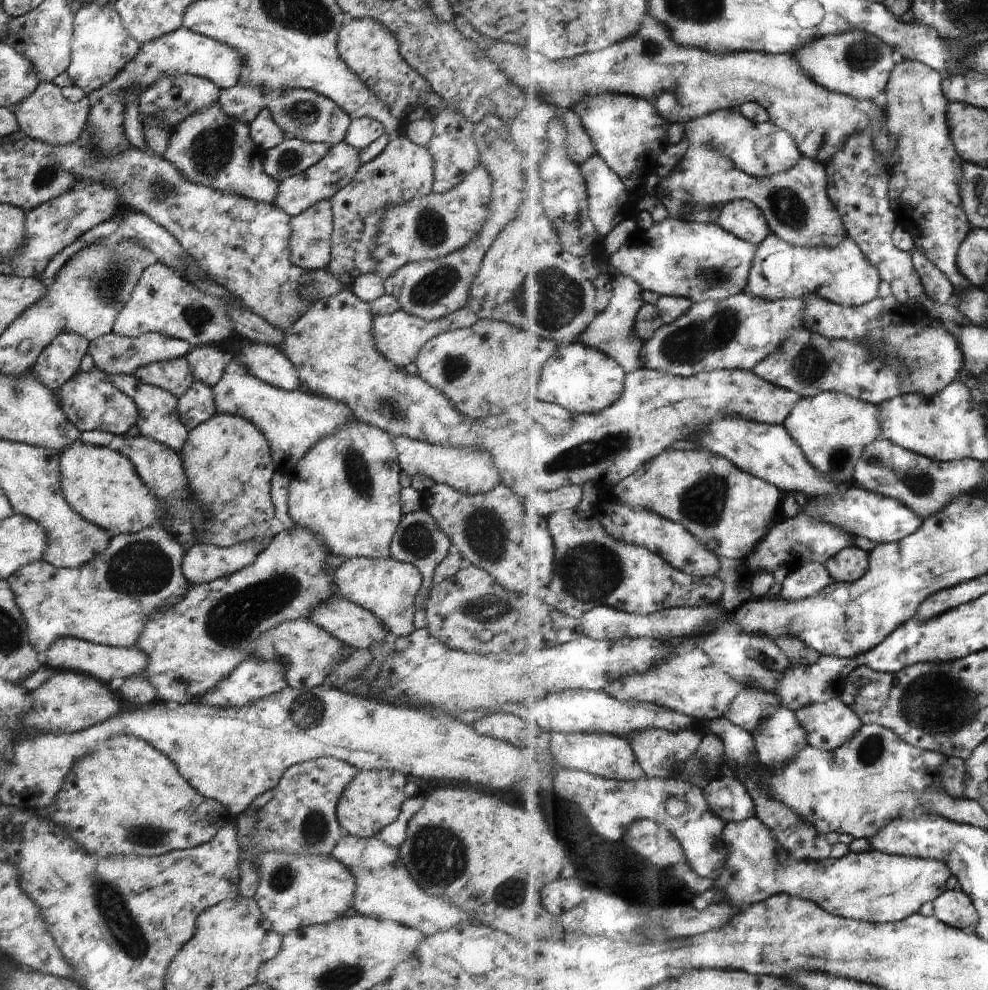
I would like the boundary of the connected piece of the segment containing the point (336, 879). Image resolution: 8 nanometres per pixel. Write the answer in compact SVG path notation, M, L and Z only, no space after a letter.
M263 852L255 863L260 883L253 900L277 934L284 936L294 930L333 922L345 917L346 911L353 907L355 879L331 855L296 857Z

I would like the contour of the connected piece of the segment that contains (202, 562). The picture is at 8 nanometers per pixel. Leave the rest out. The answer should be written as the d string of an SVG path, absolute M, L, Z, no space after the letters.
M254 542L232 547L195 543L181 559L181 570L189 584L210 583L249 566L264 548Z

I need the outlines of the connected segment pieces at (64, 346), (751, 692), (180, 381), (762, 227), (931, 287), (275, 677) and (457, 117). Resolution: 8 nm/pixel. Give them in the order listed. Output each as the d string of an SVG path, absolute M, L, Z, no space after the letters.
M61 333L40 352L33 374L53 392L59 390L79 370L89 342L75 333Z
M758 687L744 690L723 718L733 721L746 731L754 733L763 724L768 715L781 706L780 700L772 691Z
M184 357L143 367L136 371L134 376L148 385L169 391L176 398L184 395L194 382Z
M740 200L724 205L719 226L745 242L760 245L772 233L767 217L751 201Z
M916 248L912 253L913 262L919 271L927 292L940 303L951 303L957 290L950 278L933 262L923 249Z
M250 658L243 661L229 676L224 678L217 687L197 698L196 704L202 704L216 709L243 708L252 702L257 702L269 695L278 693L287 688L287 682L283 676L284 670L278 662L259 662L259 659Z
M444 104L443 110L432 120L433 136L427 150L433 159L433 192L444 193L457 186L479 165L479 153L473 140L473 123L468 121L458 109Z

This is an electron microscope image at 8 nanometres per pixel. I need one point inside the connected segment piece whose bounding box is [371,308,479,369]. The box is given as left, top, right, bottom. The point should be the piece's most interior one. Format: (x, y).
(399, 337)

